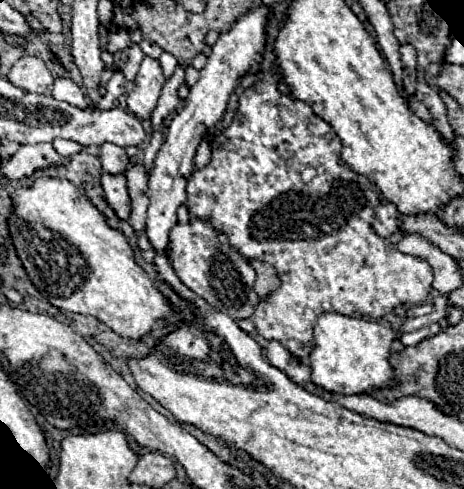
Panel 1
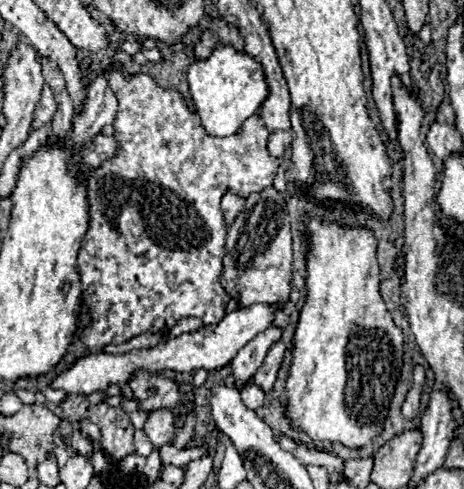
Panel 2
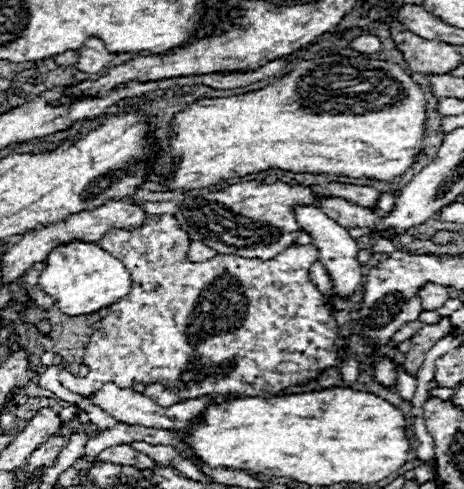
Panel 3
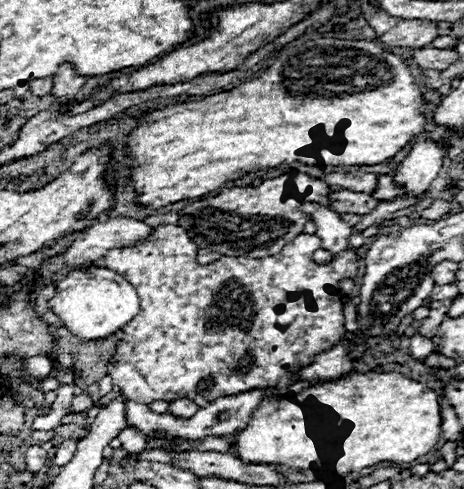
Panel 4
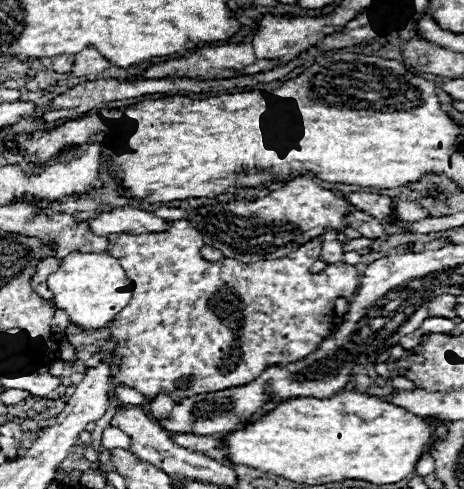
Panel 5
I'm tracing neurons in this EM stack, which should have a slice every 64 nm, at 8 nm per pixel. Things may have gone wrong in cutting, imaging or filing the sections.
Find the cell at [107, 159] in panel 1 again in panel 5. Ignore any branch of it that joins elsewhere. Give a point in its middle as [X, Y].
[407, 212]

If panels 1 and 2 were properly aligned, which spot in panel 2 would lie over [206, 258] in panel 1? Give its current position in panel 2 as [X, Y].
[259, 254]

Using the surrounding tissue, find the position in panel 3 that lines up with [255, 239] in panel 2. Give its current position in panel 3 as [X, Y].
[223, 223]

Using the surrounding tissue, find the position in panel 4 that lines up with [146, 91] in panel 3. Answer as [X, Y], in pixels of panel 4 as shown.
[126, 104]

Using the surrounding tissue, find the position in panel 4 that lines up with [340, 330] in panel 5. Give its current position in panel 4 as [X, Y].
[351, 314]

